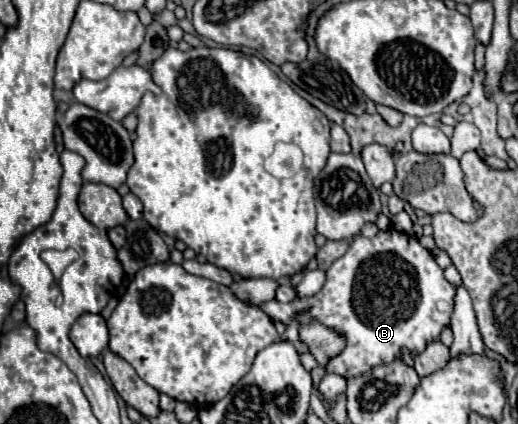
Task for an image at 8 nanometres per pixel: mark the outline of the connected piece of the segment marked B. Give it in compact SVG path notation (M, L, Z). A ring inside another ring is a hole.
M396 228L380 230L374 238L356 236L350 242L348 252L338 258L328 268L328 280L322 286L322 290L306 300L292 300L290 304L280 304L276 300L262 302L260 308L274 320L280 320L288 324L292 318L298 318L300 324L310 322L312 318L320 320L322 324L330 328L338 328L338 332L346 334L346 352L338 356L338 360L330 360L326 366L328 372L336 372L340 376L360 376L362 372L370 370L378 364L388 364L392 358L400 358L400 348L406 346L412 354L422 348L422 344L428 344L430 340L440 338L440 330L450 320L450 308L454 308L454 286L444 278L442 268L436 264L434 256L410 234L398 232ZM304 308L308 308L306 314L300 314Z

